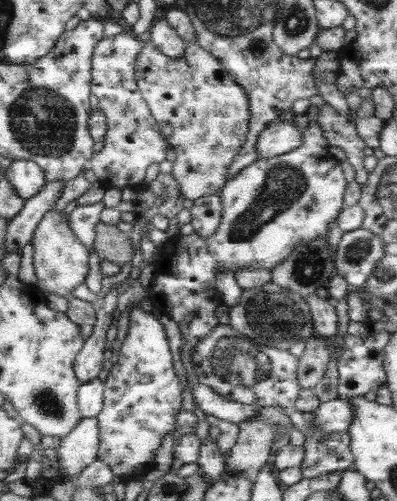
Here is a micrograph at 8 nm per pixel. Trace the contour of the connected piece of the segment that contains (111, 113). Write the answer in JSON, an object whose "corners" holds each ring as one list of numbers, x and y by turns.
{"corners":[[122,31,115,36,104,37,92,58,92,94,97,97,99,108,106,115,108,130,103,149,91,158,89,167,107,188,137,189,146,178,146,170,152,164,164,162,168,156,168,148,172,148,137,82,136,63,140,52,143,52,143,46,144,43,136,40,133,32]]}

